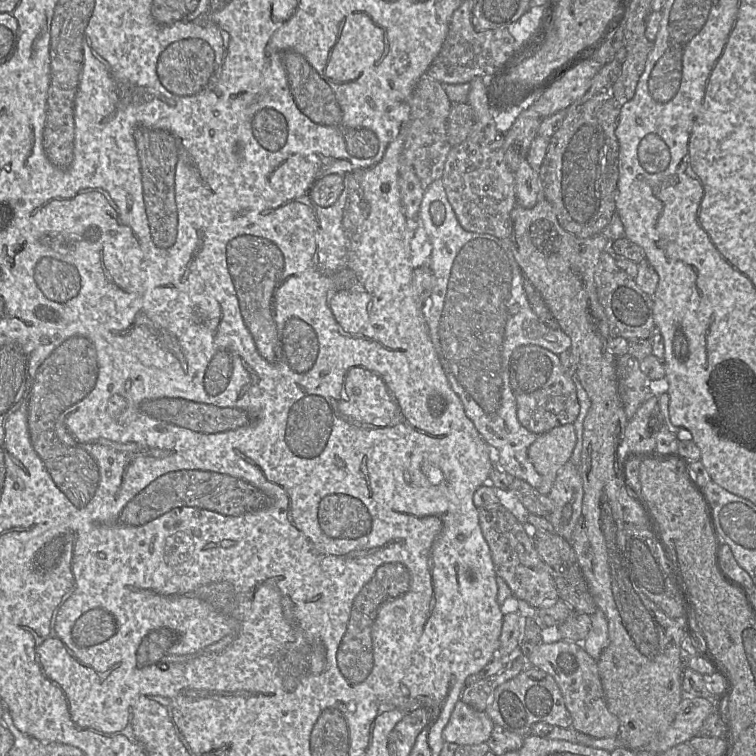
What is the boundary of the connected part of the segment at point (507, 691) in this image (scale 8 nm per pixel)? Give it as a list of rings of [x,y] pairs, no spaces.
[[[532,666],[498,686],[484,712],[494,724],[522,737],[529,735],[531,726],[537,722],[561,728],[572,727],[572,717],[556,681],[548,673]]]

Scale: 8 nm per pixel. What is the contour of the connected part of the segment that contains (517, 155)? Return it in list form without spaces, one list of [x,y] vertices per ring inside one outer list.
[[[526,108],[504,135],[504,159],[512,173],[526,159],[542,119],[535,110]]]

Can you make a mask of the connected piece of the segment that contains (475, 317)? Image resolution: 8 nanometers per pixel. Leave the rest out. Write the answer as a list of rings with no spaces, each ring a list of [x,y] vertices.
[[[441,179],[434,180],[426,189],[420,204],[418,218],[420,224],[425,228],[427,235],[432,243],[432,253],[430,256],[429,267],[435,279],[431,295],[425,301],[424,317],[428,327],[430,340],[432,342],[438,360],[444,370],[448,383],[450,384],[452,390],[459,397],[463,405],[465,415],[473,423],[483,440],[491,447],[494,455],[494,464],[513,477],[526,481],[536,489],[542,483],[542,476],[536,471],[534,465],[529,460],[527,451],[529,446],[536,440],[538,435],[526,429],[518,420],[517,403],[509,384],[509,361],[511,360],[513,351],[517,347],[522,345],[540,346],[546,350],[553,352],[554,354],[559,355],[565,350],[570,350],[571,339],[560,328],[552,329],[545,325],[532,310],[523,286],[525,277],[519,265],[517,264],[508,243],[491,234],[467,231],[461,226],[455,214],[455,211],[453,210],[453,207],[447,198],[447,194]]]

